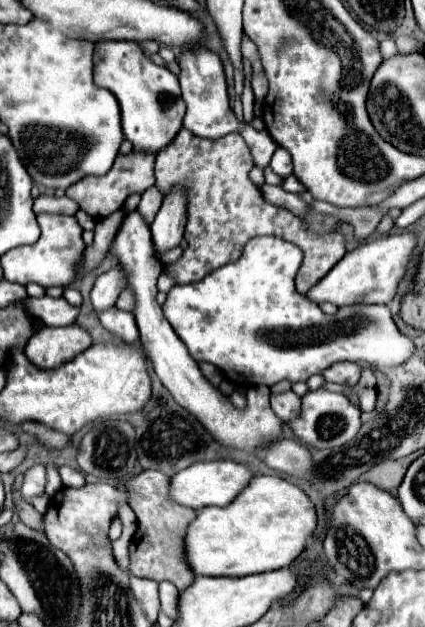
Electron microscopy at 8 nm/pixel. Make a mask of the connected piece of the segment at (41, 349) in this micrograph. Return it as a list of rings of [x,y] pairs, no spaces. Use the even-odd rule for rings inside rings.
[[[44,326],[36,332],[26,348],[26,358],[38,368],[58,368],[64,362],[74,360],[86,348],[90,348],[92,338],[84,328],[78,326],[62,326],[62,328],[48,328]]]

